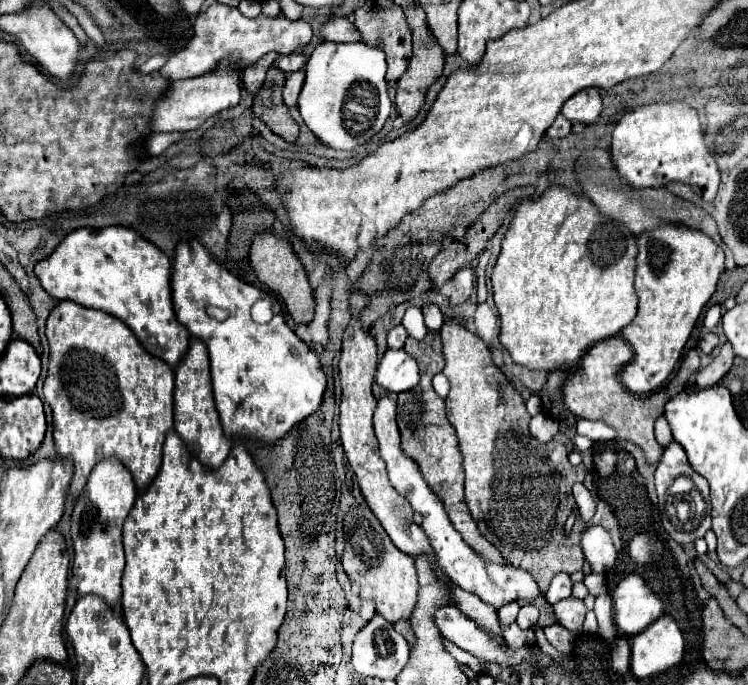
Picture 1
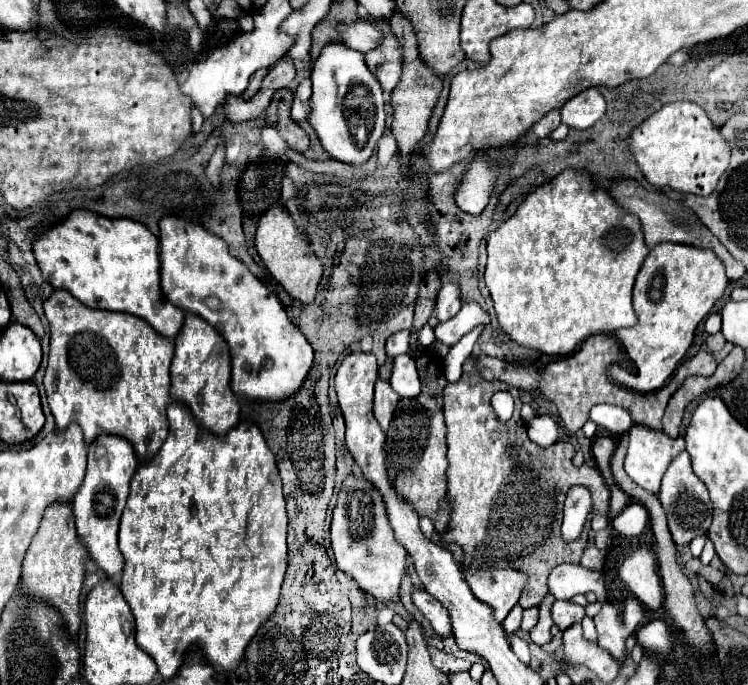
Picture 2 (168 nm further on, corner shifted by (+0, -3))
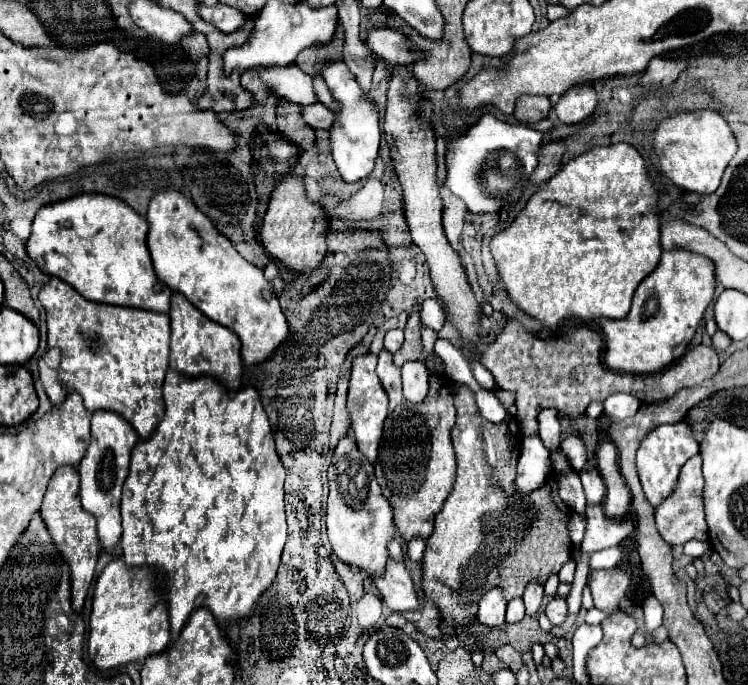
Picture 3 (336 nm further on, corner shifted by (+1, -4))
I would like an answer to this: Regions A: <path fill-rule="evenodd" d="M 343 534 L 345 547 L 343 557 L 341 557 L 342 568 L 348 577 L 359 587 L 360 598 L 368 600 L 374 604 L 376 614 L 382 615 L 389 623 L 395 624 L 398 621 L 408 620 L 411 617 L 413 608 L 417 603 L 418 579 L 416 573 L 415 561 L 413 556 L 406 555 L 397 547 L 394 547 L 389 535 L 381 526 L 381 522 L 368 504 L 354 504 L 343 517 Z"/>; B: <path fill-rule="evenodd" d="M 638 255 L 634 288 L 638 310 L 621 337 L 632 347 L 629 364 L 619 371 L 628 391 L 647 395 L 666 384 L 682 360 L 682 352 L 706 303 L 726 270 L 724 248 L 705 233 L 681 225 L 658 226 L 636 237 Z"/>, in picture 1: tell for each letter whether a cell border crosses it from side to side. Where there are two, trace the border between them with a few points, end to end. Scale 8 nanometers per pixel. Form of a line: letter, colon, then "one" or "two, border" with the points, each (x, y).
A: one
B: one

